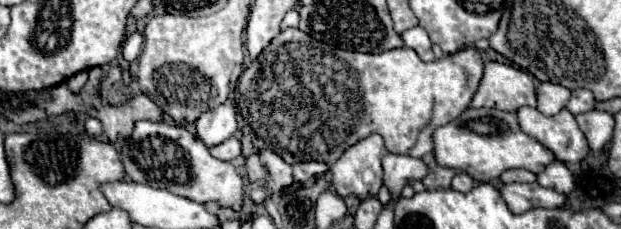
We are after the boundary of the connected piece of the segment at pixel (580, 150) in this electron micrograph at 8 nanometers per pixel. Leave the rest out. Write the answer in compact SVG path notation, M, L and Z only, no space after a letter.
M524 106L516 112L520 128L550 148L562 162L582 162L590 154L584 132L578 128L574 114L568 110L556 116L544 116L536 108Z

